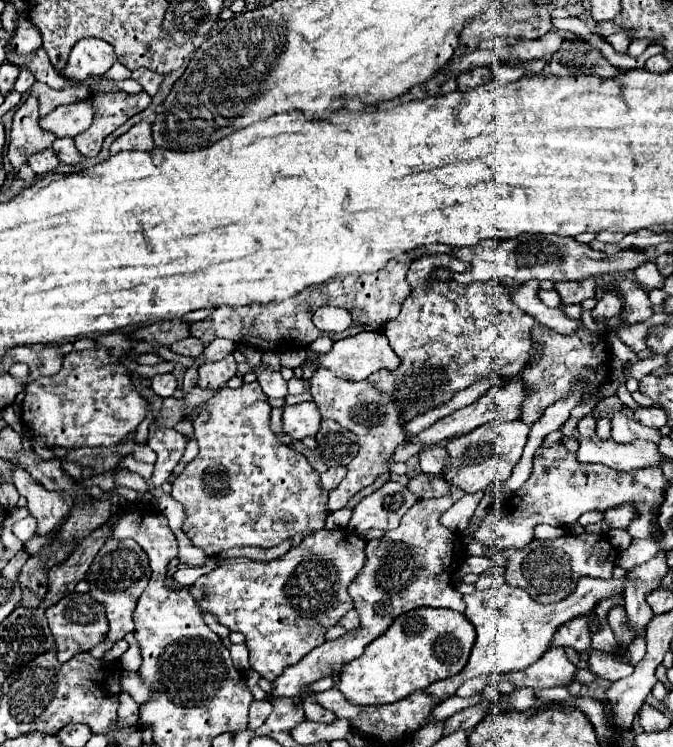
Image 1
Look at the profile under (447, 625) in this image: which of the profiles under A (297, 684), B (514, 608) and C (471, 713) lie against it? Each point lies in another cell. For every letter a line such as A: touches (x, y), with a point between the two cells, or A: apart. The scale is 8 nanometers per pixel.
A: touches (391, 626)
B: touches (468, 655)
C: apart

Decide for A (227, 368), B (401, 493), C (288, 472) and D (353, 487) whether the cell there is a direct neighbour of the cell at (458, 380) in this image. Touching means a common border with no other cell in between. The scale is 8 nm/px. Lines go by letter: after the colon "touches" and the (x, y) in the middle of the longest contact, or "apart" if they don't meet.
A: apart
B: apart
C: apart
D: touches (389, 395)

